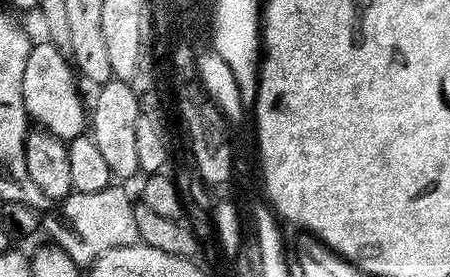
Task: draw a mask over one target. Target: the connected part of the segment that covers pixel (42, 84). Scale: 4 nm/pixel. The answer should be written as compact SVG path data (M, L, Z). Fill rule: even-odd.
M49 39L36 40L29 51L25 64L25 75L22 80L24 105L28 118L36 126L48 133L57 135L62 141L68 142L84 136L89 125L89 109L83 106L79 98L79 89L75 86L77 73L69 60L68 54L62 53Z

